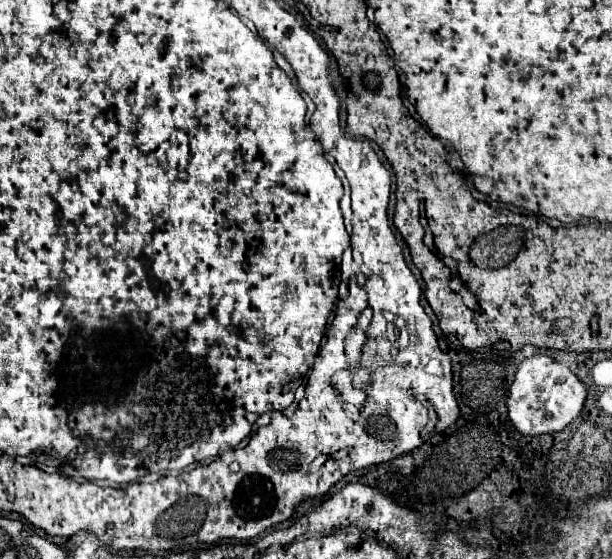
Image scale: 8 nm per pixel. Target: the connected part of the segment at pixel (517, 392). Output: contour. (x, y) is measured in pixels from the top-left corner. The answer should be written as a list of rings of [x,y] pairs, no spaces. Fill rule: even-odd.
[[[539,352],[531,358],[525,358],[515,372],[515,380],[507,398],[509,420],[523,436],[559,432],[581,414],[585,396],[585,384],[579,382],[579,378],[567,368],[567,364],[557,362],[555,358]]]

